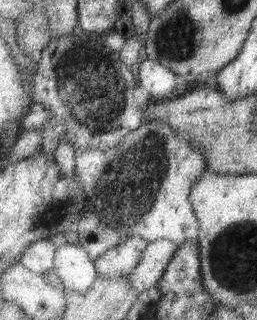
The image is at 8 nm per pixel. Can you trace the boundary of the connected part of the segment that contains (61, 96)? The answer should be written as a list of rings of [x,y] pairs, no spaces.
[[[83,29],[71,32],[65,37],[53,37],[50,44],[42,51],[41,61],[38,61],[34,84],[31,85],[31,96],[34,103],[43,105],[52,113],[52,117],[43,126],[42,138],[37,151],[38,154],[48,153],[54,155],[62,141],[66,139],[73,147],[108,150],[121,145],[121,141],[131,132],[143,131],[145,115],[135,103],[135,77],[131,69],[121,61],[119,53],[115,53],[109,45],[97,41],[97,37],[103,34],[87,32]]]

